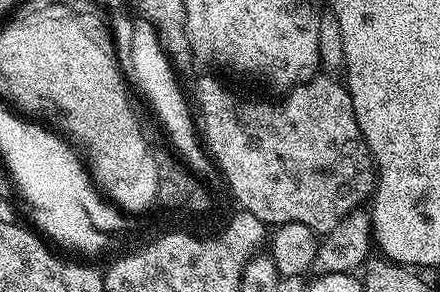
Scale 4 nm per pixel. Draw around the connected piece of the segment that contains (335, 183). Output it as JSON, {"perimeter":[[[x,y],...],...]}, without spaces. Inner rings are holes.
{"perimeter":[[[319,75],[306,81],[302,85],[296,85],[289,90],[279,101],[249,101],[246,97],[237,97],[234,93],[226,90],[226,85],[222,81],[217,81],[214,77],[202,77],[194,85],[194,95],[192,101],[196,106],[196,117],[200,122],[200,136],[208,150],[210,157],[217,166],[218,172],[224,178],[225,188],[230,188],[230,193],[239,201],[241,208],[247,213],[256,215],[267,226],[273,227],[284,223],[304,223],[304,227],[312,227],[315,233],[325,235],[329,233],[336,223],[344,220],[349,213],[355,212],[362,200],[369,198],[373,194],[376,184],[376,166],[370,149],[366,146],[366,141],[362,138],[360,127],[356,123],[356,111],[352,107],[352,95],[346,90],[345,84],[338,81],[334,75]]]}

